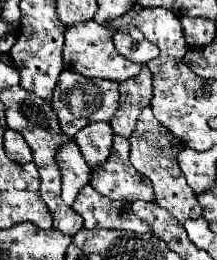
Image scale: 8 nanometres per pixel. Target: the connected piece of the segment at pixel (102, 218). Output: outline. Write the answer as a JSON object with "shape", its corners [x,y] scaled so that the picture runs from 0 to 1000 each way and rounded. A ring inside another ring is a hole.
{"shape":[[[415,712],[369,727],[341,812],[387,835],[396,881],[590,881],[618,896],[700,896],[691,865],[645,850],[590,781],[516,773],[442,742]]]}

